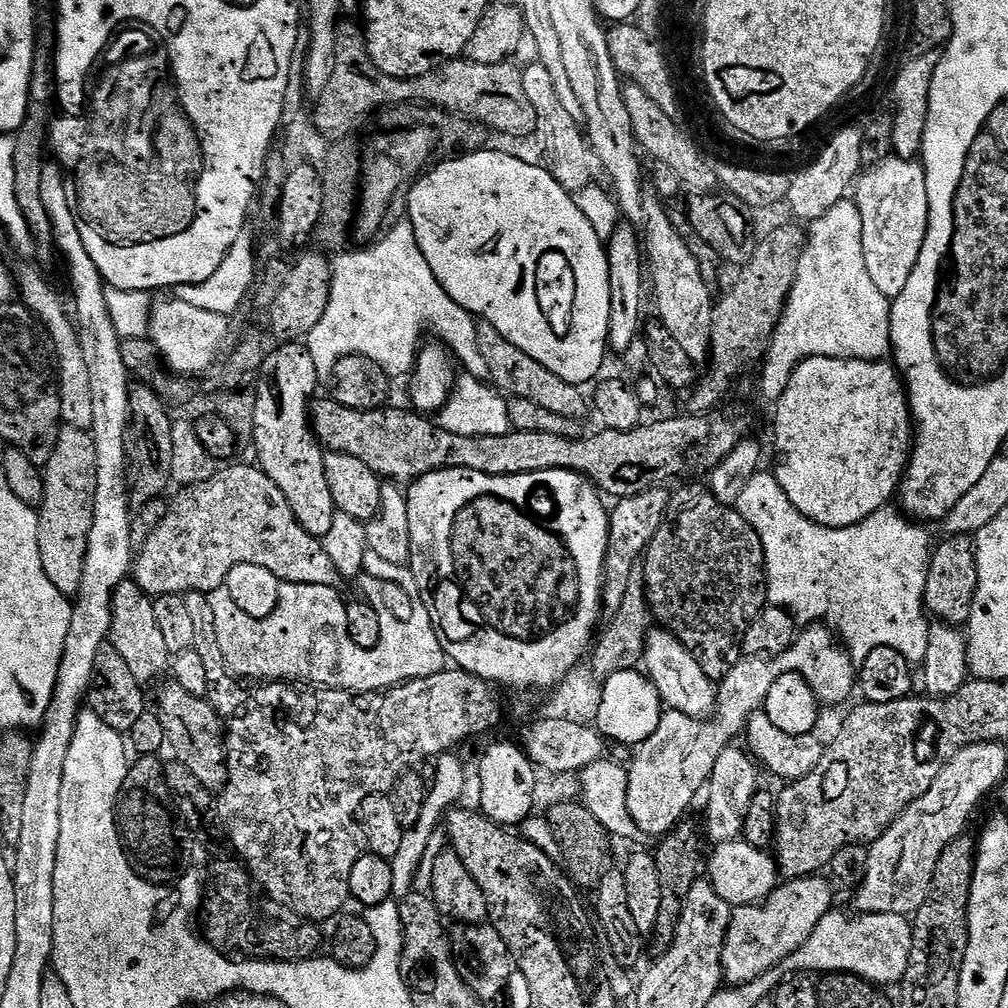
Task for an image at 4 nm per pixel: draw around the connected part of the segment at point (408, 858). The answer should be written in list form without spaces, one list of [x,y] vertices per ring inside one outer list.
[[[444,753],[437,757],[434,778],[432,777],[426,802],[423,803],[422,813],[419,814],[414,826],[405,829],[400,850],[390,859],[392,865],[391,884],[392,896],[401,900],[412,894],[417,870],[427,859],[430,842],[438,828],[438,824],[445,819],[447,812],[455,807],[466,788],[466,770],[457,753]]]

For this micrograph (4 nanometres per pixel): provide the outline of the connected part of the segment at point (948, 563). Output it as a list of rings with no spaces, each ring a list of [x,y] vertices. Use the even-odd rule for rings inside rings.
[[[948,536],[940,545],[935,545],[927,565],[928,581],[922,584],[922,603],[937,621],[945,624],[964,626],[972,619],[972,607],[978,590],[978,566],[976,565],[976,545],[966,536]]]

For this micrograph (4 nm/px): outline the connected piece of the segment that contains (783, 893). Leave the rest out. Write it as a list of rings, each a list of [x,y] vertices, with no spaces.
[[[817,874],[801,876],[798,880],[785,879],[759,904],[746,904],[733,911],[721,954],[723,979],[729,985],[752,982],[754,978],[766,974],[771,968],[778,968],[790,954],[794,954],[794,950],[798,950],[802,946],[802,942],[806,942],[806,938],[810,938],[810,934],[814,934],[814,926],[818,926],[818,922],[822,922],[826,913],[833,911],[834,908],[834,904],[832,904],[833,881],[831,879],[823,880],[824,878],[823,875]]]

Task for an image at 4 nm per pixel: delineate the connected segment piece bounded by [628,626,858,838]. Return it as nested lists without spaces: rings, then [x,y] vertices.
[[[808,626],[797,635],[796,641],[793,642],[786,651],[780,652],[776,656],[748,656],[747,658],[741,658],[734,666],[734,670],[730,670],[730,674],[726,674],[723,680],[719,681],[716,690],[716,711],[711,718],[701,718],[698,716],[691,716],[690,714],[684,714],[682,712],[673,712],[671,710],[665,711],[663,715],[661,715],[658,730],[654,730],[654,734],[650,734],[650,738],[645,740],[643,744],[635,749],[636,757],[633,758],[632,764],[630,763],[630,767],[628,768],[628,809],[634,818],[634,822],[640,828],[641,833],[647,834],[647,832],[649,832],[650,835],[656,836],[655,838],[663,838],[667,836],[667,834],[671,832],[679,822],[689,815],[688,807],[691,809],[693,805],[695,805],[698,790],[702,790],[707,785],[710,774],[714,770],[714,762],[718,762],[718,757],[721,756],[722,750],[729,747],[729,745],[735,741],[732,739],[734,739],[739,732],[741,735],[741,733],[747,729],[748,720],[752,715],[763,709],[764,703],[766,702],[766,694],[770,694],[770,686],[774,686],[774,682],[778,682],[778,678],[782,678],[782,674],[794,674],[795,672],[800,673],[800,675],[811,684],[813,690],[816,692],[819,703],[824,706],[827,706],[827,704],[840,704],[843,700],[850,699],[852,692],[854,696],[854,689],[858,684],[858,668],[857,665],[852,662],[852,653],[844,647],[839,639],[837,639],[834,635],[833,629],[827,626]]]

